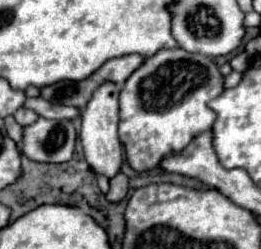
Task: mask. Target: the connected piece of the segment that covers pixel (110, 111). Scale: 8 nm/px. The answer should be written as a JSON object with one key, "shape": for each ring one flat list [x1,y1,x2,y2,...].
{"shape":[[112,82,102,84,94,96,90,98,90,102,86,104,86,108,82,110,82,130,80,130,80,140,82,140,82,148,84,148,84,156,86,162,94,168,94,172,110,178,116,176,122,168,122,144,118,140,118,86]]}

